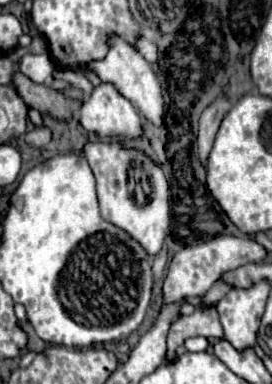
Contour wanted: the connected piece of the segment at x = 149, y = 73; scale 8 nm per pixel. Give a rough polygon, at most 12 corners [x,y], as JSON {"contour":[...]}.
{"contour":[[111,36],[89,70],[163,124],[161,86],[151,64]]}

